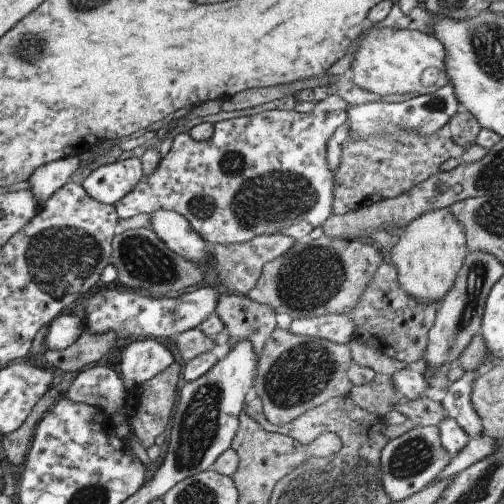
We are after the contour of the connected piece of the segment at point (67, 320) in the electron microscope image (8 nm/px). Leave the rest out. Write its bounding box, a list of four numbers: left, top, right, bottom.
[44,314,87,351]

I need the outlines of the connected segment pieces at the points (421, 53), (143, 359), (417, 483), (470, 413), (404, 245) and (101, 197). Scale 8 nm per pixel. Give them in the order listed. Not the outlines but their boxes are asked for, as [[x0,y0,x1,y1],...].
[[348,24,447,99],[110,339,174,391],[381,425,452,502],[441,371,483,438],[390,209,467,306],[81,157,142,205]]

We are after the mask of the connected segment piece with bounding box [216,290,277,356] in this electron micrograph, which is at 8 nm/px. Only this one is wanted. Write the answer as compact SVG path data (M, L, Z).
M223 290L217 301L216 314L230 333L230 347L247 339L258 356L277 328L276 312L270 306Z

